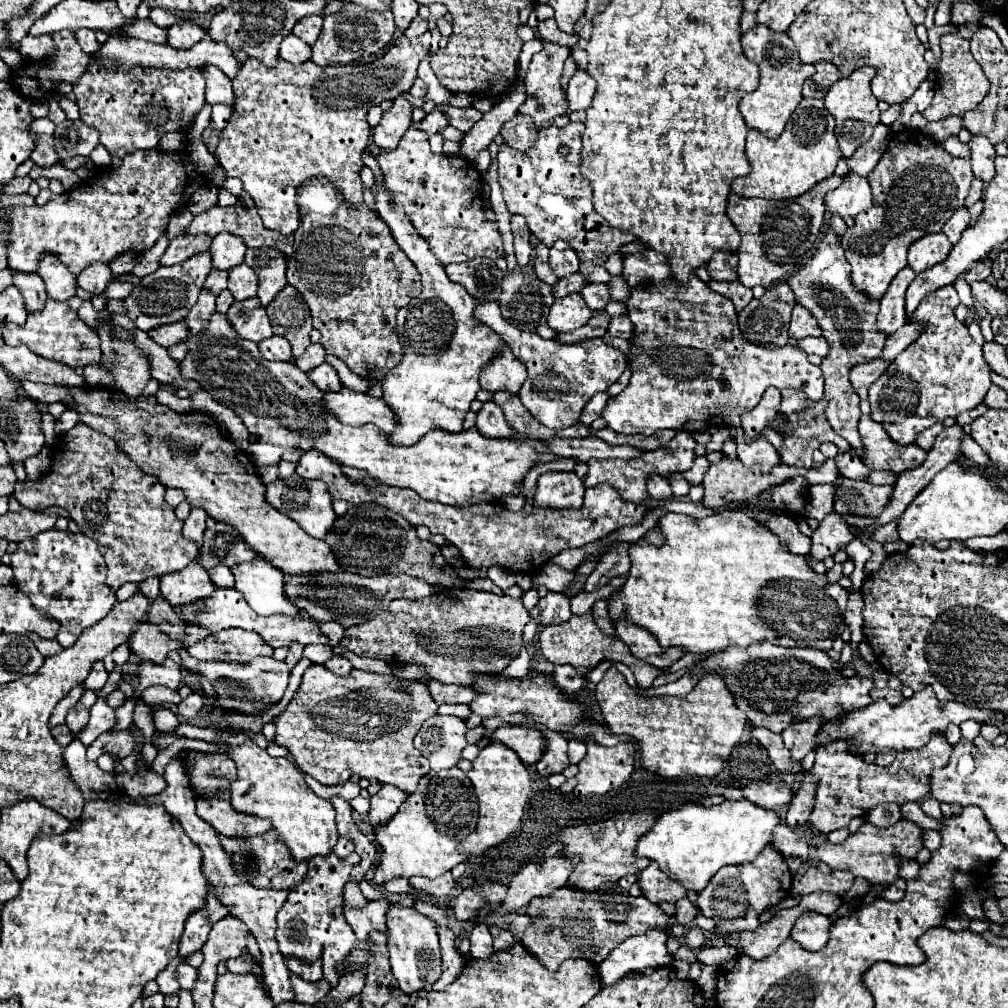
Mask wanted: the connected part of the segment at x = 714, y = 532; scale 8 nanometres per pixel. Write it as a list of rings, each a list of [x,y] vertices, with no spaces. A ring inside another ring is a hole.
[[[725,510],[725,512],[717,512],[713,516],[707,518],[691,518],[687,514],[675,514],[675,512],[667,512],[663,518],[659,518],[655,530],[661,532],[663,536],[663,544],[655,546],[651,544],[647,538],[641,538],[637,542],[633,542],[629,546],[629,560],[631,560],[631,570],[629,576],[625,580],[623,586],[619,586],[605,602],[607,602],[607,610],[611,620],[619,620],[619,618],[627,618],[629,624],[641,626],[645,630],[649,630],[657,642],[667,648],[667,646],[681,646],[687,652],[719,652],[725,650],[729,646],[737,646],[737,648],[749,648],[755,642],[771,642],[771,644],[779,644],[779,646],[787,646],[787,648],[819,648],[819,650],[829,650],[833,644],[833,638],[837,638],[843,628],[845,628],[845,604],[847,604],[847,596],[849,592],[845,588],[841,588],[839,584],[829,584],[825,574],[817,574],[813,568],[809,568],[809,564],[805,564],[805,556],[795,556],[789,550],[785,550],[785,546],[781,546],[781,540],[769,530],[765,528],[761,522],[757,522],[753,516],[749,516],[743,510]]]

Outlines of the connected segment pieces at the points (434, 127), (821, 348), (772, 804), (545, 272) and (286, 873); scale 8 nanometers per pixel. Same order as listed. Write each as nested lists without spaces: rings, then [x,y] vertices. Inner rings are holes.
[[[437,108],[433,110],[433,112],[429,112],[421,122],[413,122],[411,126],[415,128],[415,130],[423,130],[425,134],[429,134],[429,136],[433,136],[435,132],[439,132],[441,128],[445,128],[449,122],[447,122],[447,118],[445,118],[445,114],[443,112],[439,112]]]
[[[819,336],[819,338],[803,338],[803,340],[799,340],[799,348],[805,350],[807,354],[817,354],[821,358],[825,358],[831,352],[831,346],[823,336]]]
[[[759,782],[759,784],[749,784],[743,788],[743,794],[747,800],[753,804],[767,808],[767,810],[779,810],[791,804],[793,800],[793,790],[785,782]]]
[[[539,242],[539,244],[535,246],[535,252],[537,252],[537,258],[535,258],[535,262],[533,262],[533,270],[535,270],[537,278],[541,278],[541,280],[543,280],[543,282],[547,282],[547,284],[557,282],[557,276],[549,270],[549,264],[547,264],[549,248],[545,248],[545,244],[543,244],[543,242]]]
[[[273,830],[265,832],[263,836],[253,836],[253,838],[229,838],[219,834],[219,842],[229,856],[235,872],[249,882],[255,888],[271,888],[271,890],[293,890],[301,884],[301,880],[307,874],[307,862],[293,862],[289,858],[289,850],[277,842],[277,834]]]

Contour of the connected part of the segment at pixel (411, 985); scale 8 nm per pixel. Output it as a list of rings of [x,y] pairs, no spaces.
[[[397,904],[387,910],[387,928],[389,928],[389,956],[391,970],[399,982],[399,988],[407,994],[419,992],[425,986],[433,984],[441,976],[441,950],[435,922],[413,908],[399,908]]]

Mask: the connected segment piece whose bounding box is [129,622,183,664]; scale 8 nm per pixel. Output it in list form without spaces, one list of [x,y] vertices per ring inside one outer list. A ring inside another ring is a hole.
[[[141,622],[133,636],[129,638],[129,648],[133,656],[137,656],[139,660],[149,660],[153,664],[161,664],[167,658],[169,650],[177,650],[181,648],[181,644],[183,642],[179,640],[167,638],[167,634],[163,634],[151,622]]]

